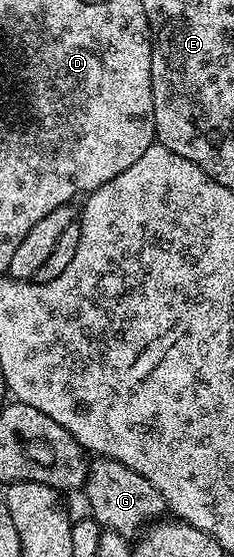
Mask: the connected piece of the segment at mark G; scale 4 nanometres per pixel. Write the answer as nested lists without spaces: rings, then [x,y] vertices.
[[[106,456],[89,461],[84,495],[90,503],[89,515],[102,528],[127,538],[137,537],[167,511],[166,499],[160,494],[160,490],[156,490],[156,486],[152,486],[152,482],[148,482],[148,478]]]

